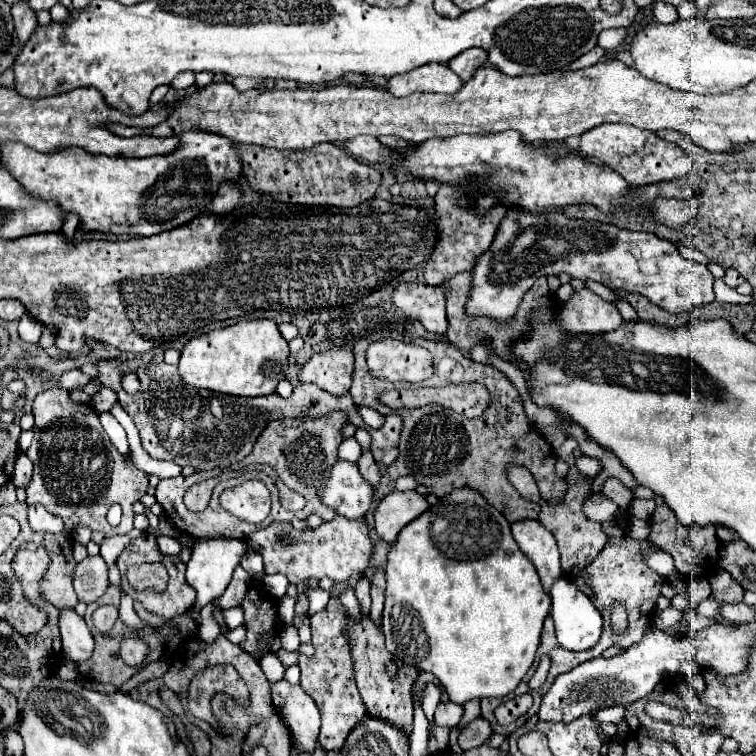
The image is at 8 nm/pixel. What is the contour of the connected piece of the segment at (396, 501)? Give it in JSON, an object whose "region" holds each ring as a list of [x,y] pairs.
{"region":[[[416,490],[410,492],[390,492],[376,508],[376,532],[382,540],[394,542],[398,538],[400,528],[416,520],[422,512],[426,512],[430,506],[424,496],[420,496]]]}

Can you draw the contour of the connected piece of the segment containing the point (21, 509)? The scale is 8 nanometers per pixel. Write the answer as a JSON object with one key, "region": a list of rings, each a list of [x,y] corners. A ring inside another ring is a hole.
{"region":[[[14,504],[14,506],[4,506],[2,510],[4,514],[12,514],[12,516],[18,516],[18,522],[22,526],[22,532],[30,532],[30,526],[28,526],[28,520],[26,520],[26,504]]]}

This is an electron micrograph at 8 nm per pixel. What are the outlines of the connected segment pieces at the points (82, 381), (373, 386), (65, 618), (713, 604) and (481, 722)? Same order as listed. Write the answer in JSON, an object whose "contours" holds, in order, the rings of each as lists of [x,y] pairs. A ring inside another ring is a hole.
{"contours":[[[[70,370],[70,372],[66,372],[60,380],[58,380],[58,386],[62,386],[62,388],[66,388],[66,390],[74,390],[74,388],[84,388],[86,384],[90,384],[92,382],[92,378],[90,376],[86,376],[82,370]]],[[[367,339],[354,344],[356,370],[354,370],[354,382],[352,382],[350,394],[358,406],[372,408],[380,414],[392,414],[392,408],[388,408],[378,400],[382,392],[390,391],[390,382],[370,376],[370,370],[366,368],[366,350],[369,344]]],[[[74,610],[60,612],[60,634],[62,650],[74,662],[86,662],[94,652],[94,638],[86,622]]],[[[708,598],[708,600],[700,602],[700,608],[698,608],[698,614],[700,614],[700,616],[716,618],[716,620],[718,620],[718,612],[720,612],[720,604],[718,604],[714,598]]],[[[476,718],[476,720],[472,720],[470,724],[464,726],[458,740],[460,740],[462,750],[470,750],[470,748],[482,746],[490,738],[490,734],[492,734],[490,724],[484,718]]]]}

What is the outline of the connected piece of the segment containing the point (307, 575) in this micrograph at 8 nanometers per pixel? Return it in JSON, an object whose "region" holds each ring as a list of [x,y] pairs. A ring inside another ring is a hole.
{"region":[[[336,516],[332,522],[324,522],[316,530],[294,530],[290,522],[286,524],[270,524],[258,532],[250,534],[250,546],[260,552],[264,558],[264,568],[268,574],[286,574],[293,584],[300,584],[311,578],[332,578],[334,582],[348,582],[350,578],[362,576],[370,566],[372,558],[372,540],[368,536],[368,526],[364,520],[350,522],[342,516]],[[278,532],[298,532],[298,544],[284,546],[278,542]]]}

